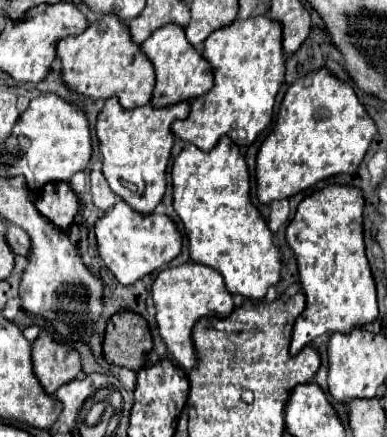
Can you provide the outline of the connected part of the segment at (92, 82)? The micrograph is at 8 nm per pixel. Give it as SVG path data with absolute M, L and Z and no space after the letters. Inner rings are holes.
M100 16L100 20L90 24L80 36L60 40L56 56L62 62L60 74L64 86L72 92L88 96L90 100L108 100L116 96L122 108L134 110L148 104L152 96L154 68L140 52L140 46L130 40L128 26L120 24L114 16Z

